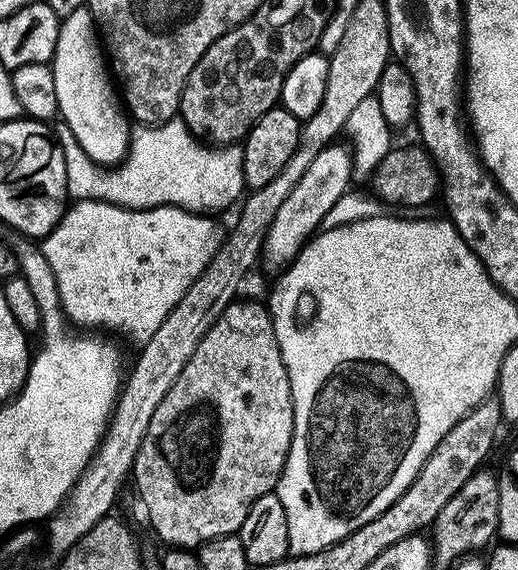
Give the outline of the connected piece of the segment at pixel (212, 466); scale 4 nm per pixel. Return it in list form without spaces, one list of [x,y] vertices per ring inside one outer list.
[[[237,299],[226,307],[222,317],[214,323],[206,337],[198,344],[197,351],[187,363],[182,375],[178,377],[178,381],[174,383],[173,389],[166,395],[166,399],[162,400],[162,405],[158,407],[154,419],[150,422],[149,433],[141,445],[141,450],[138,451],[134,482],[136,481],[136,489],[140,492],[140,501],[148,512],[148,521],[152,524],[153,531],[165,541],[165,546],[196,551],[201,545],[214,539],[235,537],[246,523],[246,515],[250,515],[254,503],[279,490],[294,439],[294,399],[290,387],[290,375],[282,359],[282,347],[278,347],[276,323],[269,306],[264,305],[259,305],[256,301]]]

